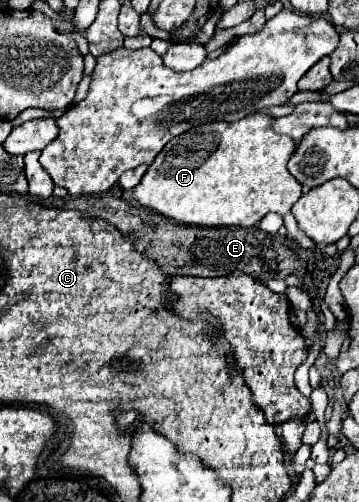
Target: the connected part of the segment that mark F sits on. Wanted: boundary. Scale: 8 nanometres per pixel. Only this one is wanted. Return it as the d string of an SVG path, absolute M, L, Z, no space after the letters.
M257 112L239 122L199 124L173 138L133 188L141 206L195 226L255 226L265 214L287 214L301 198L301 184L293 180L287 162L295 140L273 132L273 118Z

